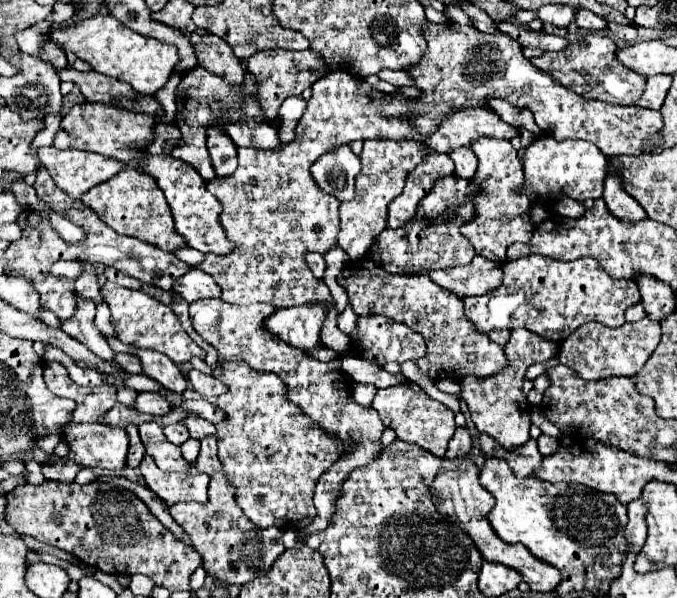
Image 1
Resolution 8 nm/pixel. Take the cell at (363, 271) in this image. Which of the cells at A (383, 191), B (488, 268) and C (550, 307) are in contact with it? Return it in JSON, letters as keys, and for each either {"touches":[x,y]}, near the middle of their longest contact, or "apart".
{"A":{"touches":[357,260]},"B":{"touches":[443,287]},"C":{"touches":[470,320]}}

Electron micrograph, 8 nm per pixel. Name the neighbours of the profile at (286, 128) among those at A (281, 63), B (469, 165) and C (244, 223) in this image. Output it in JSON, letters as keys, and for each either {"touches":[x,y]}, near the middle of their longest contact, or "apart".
{"A":{"touches":[283,101]},"B":"apart","C":{"touches":[296,124]}}

